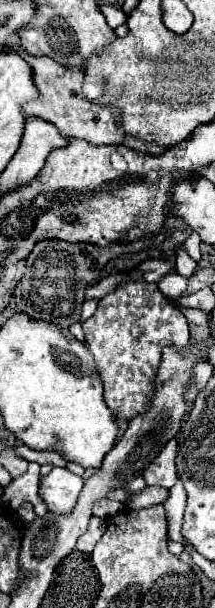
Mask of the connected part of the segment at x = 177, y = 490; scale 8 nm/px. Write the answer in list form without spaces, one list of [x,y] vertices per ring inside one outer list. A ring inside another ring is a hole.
[[[179,477],[175,485],[171,487],[167,501],[163,503],[163,507],[165,507],[165,511],[167,511],[169,539],[173,539],[173,541],[179,541],[179,539],[183,539],[183,535],[181,535],[181,523],[183,523],[185,503],[187,503],[187,495],[185,495],[185,489],[183,489],[181,477]]]

